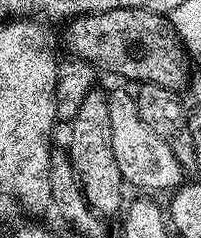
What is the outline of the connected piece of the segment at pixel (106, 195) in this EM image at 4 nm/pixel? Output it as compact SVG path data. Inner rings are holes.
M91 89L84 97L84 102L69 124L70 151L68 158L74 167L74 174L82 187L82 195L86 203L99 217L114 215L123 210L122 187L124 180L120 173L120 165L116 165L116 153L112 150L112 109L109 94L104 90Z

